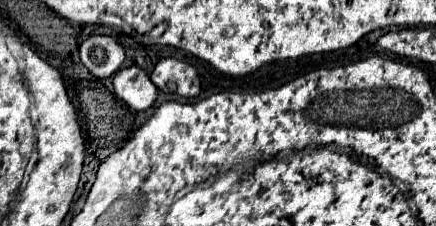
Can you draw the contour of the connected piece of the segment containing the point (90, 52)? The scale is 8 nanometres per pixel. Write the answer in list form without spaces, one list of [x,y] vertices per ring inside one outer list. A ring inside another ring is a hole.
[[[91,35],[79,47],[81,63],[99,79],[111,77],[125,61],[123,47],[109,35]]]

